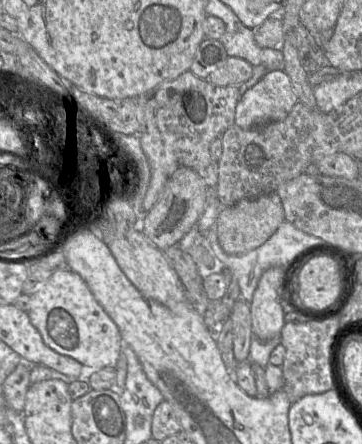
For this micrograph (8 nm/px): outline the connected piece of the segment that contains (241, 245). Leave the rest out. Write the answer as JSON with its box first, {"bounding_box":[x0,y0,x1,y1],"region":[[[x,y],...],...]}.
{"bounding_box":[215,192,285,254],"region":[[[270,192],[222,207],[215,222],[215,230],[219,244],[227,254],[244,254],[264,244],[284,221],[285,212],[281,198],[277,193]]]}

